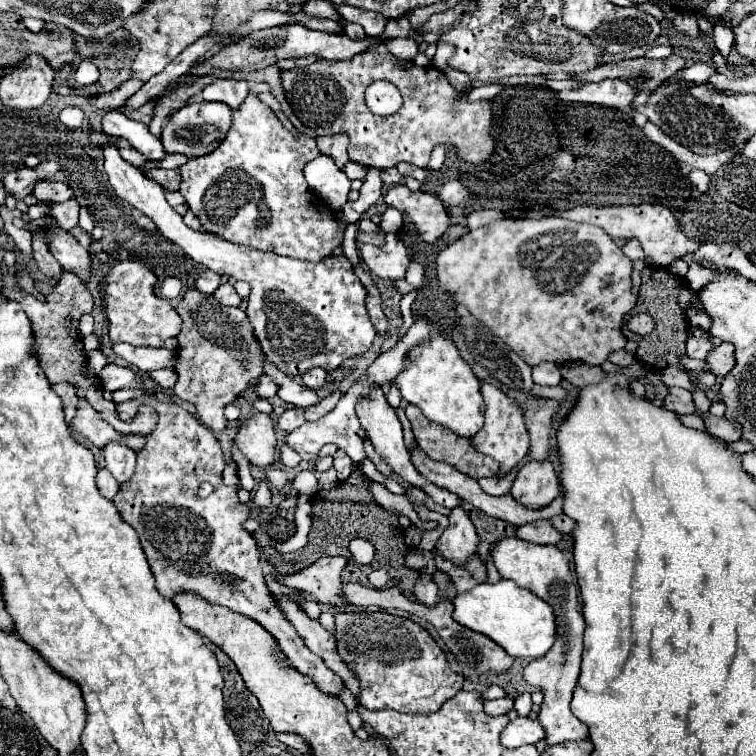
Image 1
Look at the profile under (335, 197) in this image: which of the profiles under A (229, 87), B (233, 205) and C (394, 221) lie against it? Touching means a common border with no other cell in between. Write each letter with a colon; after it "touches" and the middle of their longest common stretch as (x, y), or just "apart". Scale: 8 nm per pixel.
A: apart
B: touches (310, 188)
C: apart

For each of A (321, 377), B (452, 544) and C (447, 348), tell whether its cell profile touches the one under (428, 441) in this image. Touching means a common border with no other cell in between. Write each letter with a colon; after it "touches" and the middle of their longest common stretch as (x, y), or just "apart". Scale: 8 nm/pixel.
A: apart
B: apart
C: touches (438, 422)

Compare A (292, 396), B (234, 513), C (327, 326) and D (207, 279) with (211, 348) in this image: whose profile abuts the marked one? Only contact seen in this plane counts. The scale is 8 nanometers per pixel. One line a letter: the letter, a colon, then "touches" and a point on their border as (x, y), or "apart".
A: touches (260, 365)
B: touches (204, 425)
C: touches (253, 330)
D: touches (202, 291)

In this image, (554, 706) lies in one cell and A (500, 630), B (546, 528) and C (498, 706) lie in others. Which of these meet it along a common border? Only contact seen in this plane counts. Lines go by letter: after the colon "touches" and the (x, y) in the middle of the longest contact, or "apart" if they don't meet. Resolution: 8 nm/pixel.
A: touches (543, 600)
B: touches (535, 542)
C: apart

